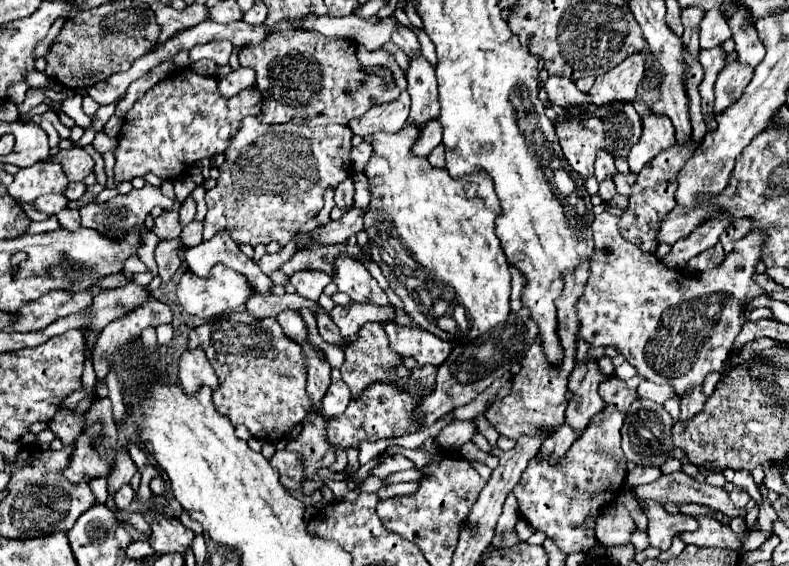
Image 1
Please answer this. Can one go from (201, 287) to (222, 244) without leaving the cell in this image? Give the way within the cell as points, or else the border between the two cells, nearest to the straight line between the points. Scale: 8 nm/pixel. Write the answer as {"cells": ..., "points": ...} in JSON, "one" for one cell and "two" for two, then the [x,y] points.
{"cells":"two","points":[[189,269],[196,276],[207,278],[210,275],[210,270],[215,265],[219,263],[225,264],[228,268],[246,276],[254,291]]}

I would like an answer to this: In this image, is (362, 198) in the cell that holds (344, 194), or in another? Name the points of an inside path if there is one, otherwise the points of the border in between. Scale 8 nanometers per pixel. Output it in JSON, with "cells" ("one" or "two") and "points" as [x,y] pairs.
{"cells":"two","points":[[351,177],[353,178],[353,185],[355,187],[353,207]]}

